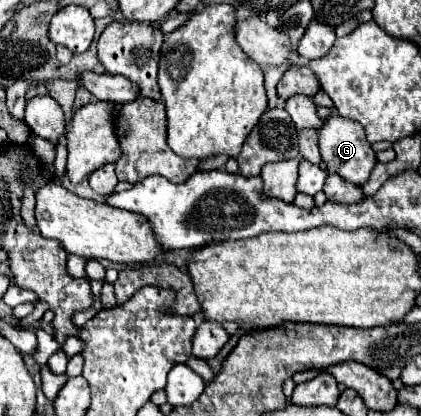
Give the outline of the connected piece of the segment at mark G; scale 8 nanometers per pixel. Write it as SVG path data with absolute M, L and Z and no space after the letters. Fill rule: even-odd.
M338 114L324 120L322 132L320 132L320 148L322 148L322 160L328 168L328 172L334 172L334 174L342 176L346 182L356 184L356 186L364 186L368 182L370 172L378 162L376 152L372 150L370 142L366 140L364 128L358 122L346 120Z

